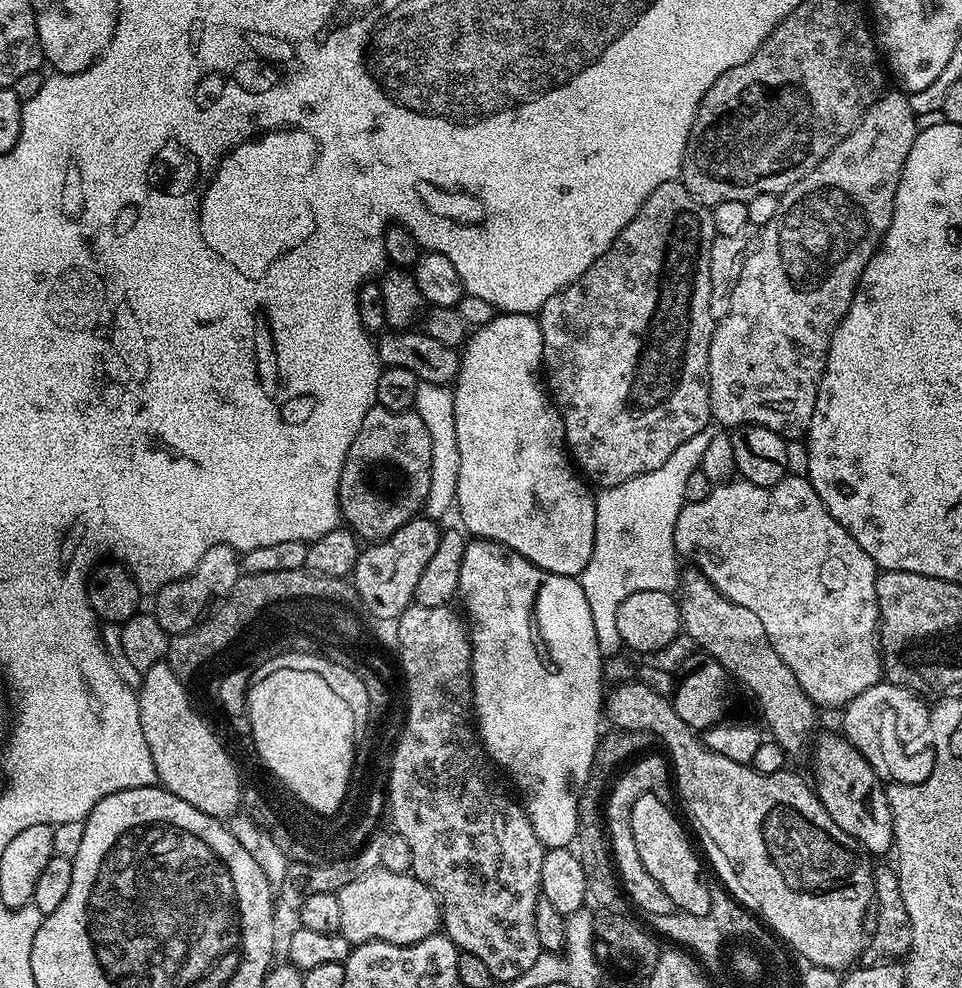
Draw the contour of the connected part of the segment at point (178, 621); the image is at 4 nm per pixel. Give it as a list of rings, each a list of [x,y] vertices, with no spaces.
[[[225,544],[210,546],[210,550],[206,550],[206,554],[202,554],[198,566],[189,576],[170,582],[155,593],[154,615],[158,626],[162,626],[162,630],[166,630],[169,634],[188,632],[195,628],[205,613],[209,611],[213,601],[228,596],[230,590],[234,590],[238,578],[242,575],[240,557],[241,553]]]

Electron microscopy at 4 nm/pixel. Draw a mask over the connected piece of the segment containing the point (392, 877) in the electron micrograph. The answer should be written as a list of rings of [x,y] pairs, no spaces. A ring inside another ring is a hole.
[[[378,867],[373,872],[346,882],[336,893],[342,910],[340,932],[352,945],[381,940],[391,944],[413,944],[441,931],[440,902],[417,876],[408,872],[392,873]]]

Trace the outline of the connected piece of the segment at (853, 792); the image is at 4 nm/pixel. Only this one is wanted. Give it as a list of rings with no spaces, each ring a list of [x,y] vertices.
[[[843,735],[820,736],[814,740],[812,752],[812,772],[816,775],[814,779],[814,791],[816,797],[826,806],[830,818],[850,834],[860,844],[865,852],[873,857],[880,856],[883,852],[891,853],[894,848],[892,839],[892,815],[890,814],[890,802],[886,791],[885,781],[881,780],[880,775],[870,766],[870,762],[859,750],[848,741]]]

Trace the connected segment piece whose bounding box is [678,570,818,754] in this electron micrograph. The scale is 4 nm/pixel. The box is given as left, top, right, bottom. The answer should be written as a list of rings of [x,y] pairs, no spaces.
[[[698,570],[691,571],[685,571],[678,584],[683,635],[688,635],[700,647],[697,649],[714,657],[735,683],[737,680],[745,684],[756,695],[760,712],[772,731],[769,732],[771,739],[782,746],[785,754],[807,749],[817,731],[817,705],[813,704],[806,690],[802,690],[798,678],[794,678],[794,670],[778,658],[778,650],[774,650],[770,638],[766,638],[758,614],[746,610],[746,606],[730,602]]]

